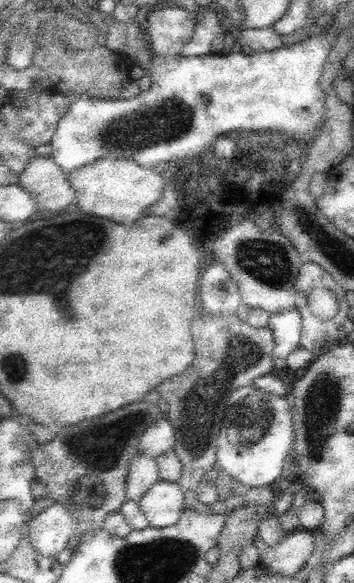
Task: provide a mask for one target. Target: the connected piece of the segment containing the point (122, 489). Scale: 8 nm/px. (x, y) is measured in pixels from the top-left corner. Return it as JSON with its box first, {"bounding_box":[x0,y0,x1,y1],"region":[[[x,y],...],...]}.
{"bounding_box":[30,402,153,550],"region":[[[141,402],[127,404],[125,408],[97,416],[95,420],[82,420],[77,424],[70,424],[61,428],[53,440],[38,444],[37,448],[30,454],[34,478],[45,483],[48,493],[55,502],[67,507],[79,521],[80,534],[74,537],[68,545],[72,550],[79,545],[81,536],[85,536],[87,531],[103,527],[106,516],[112,512],[119,512],[123,503],[128,501],[127,474],[130,462],[138,455],[139,438],[151,422],[153,422],[153,416],[141,416]]]}

